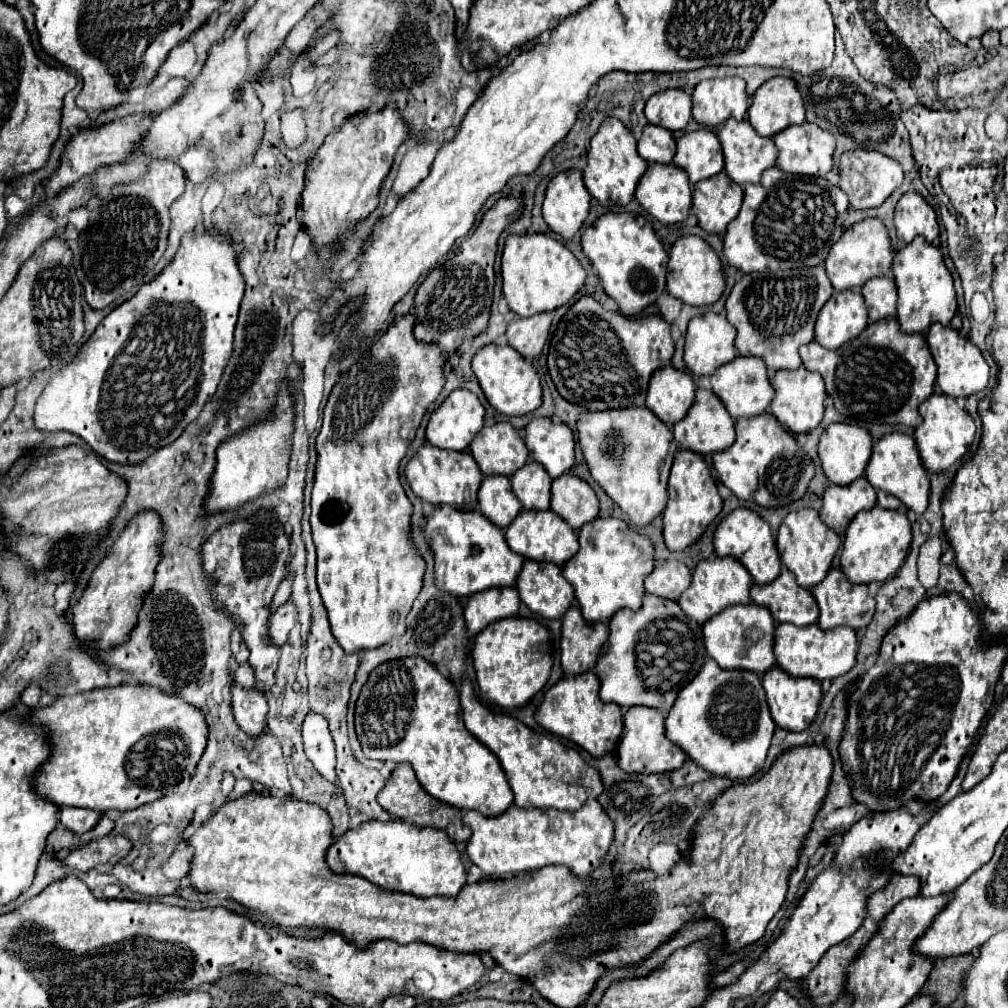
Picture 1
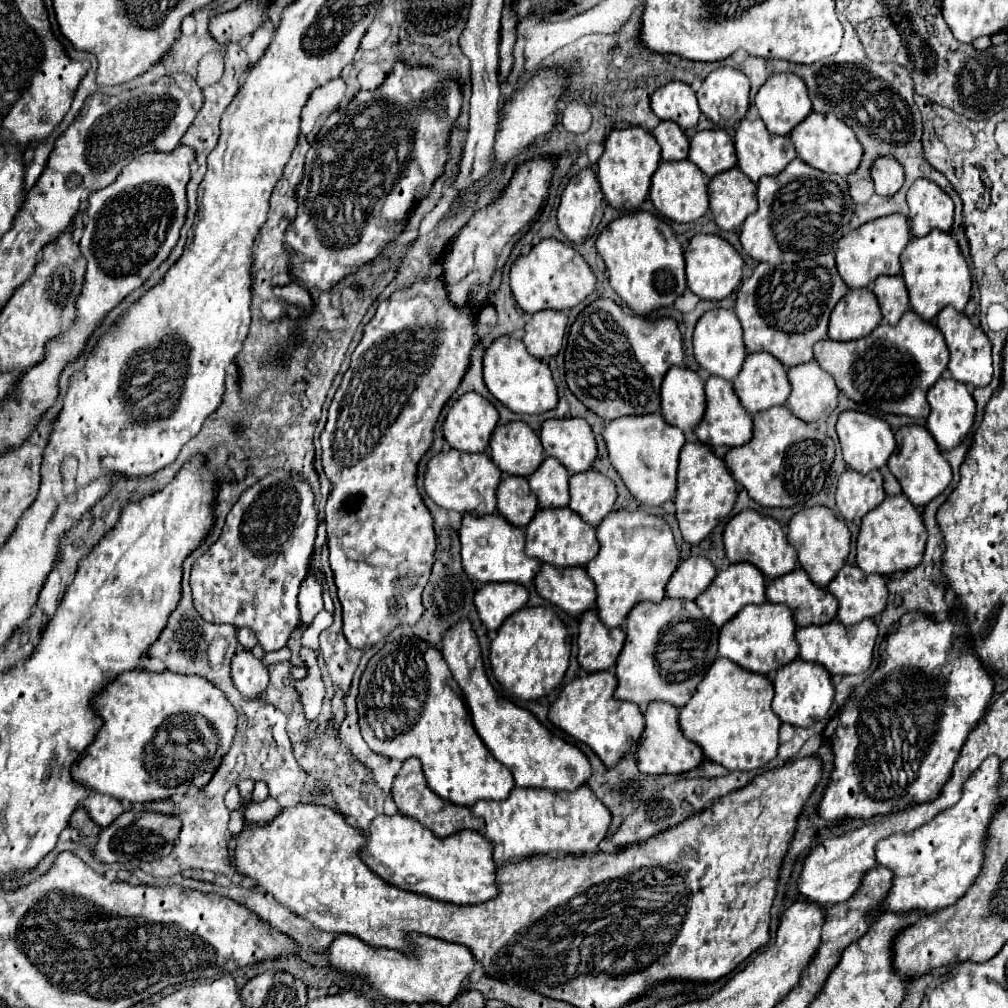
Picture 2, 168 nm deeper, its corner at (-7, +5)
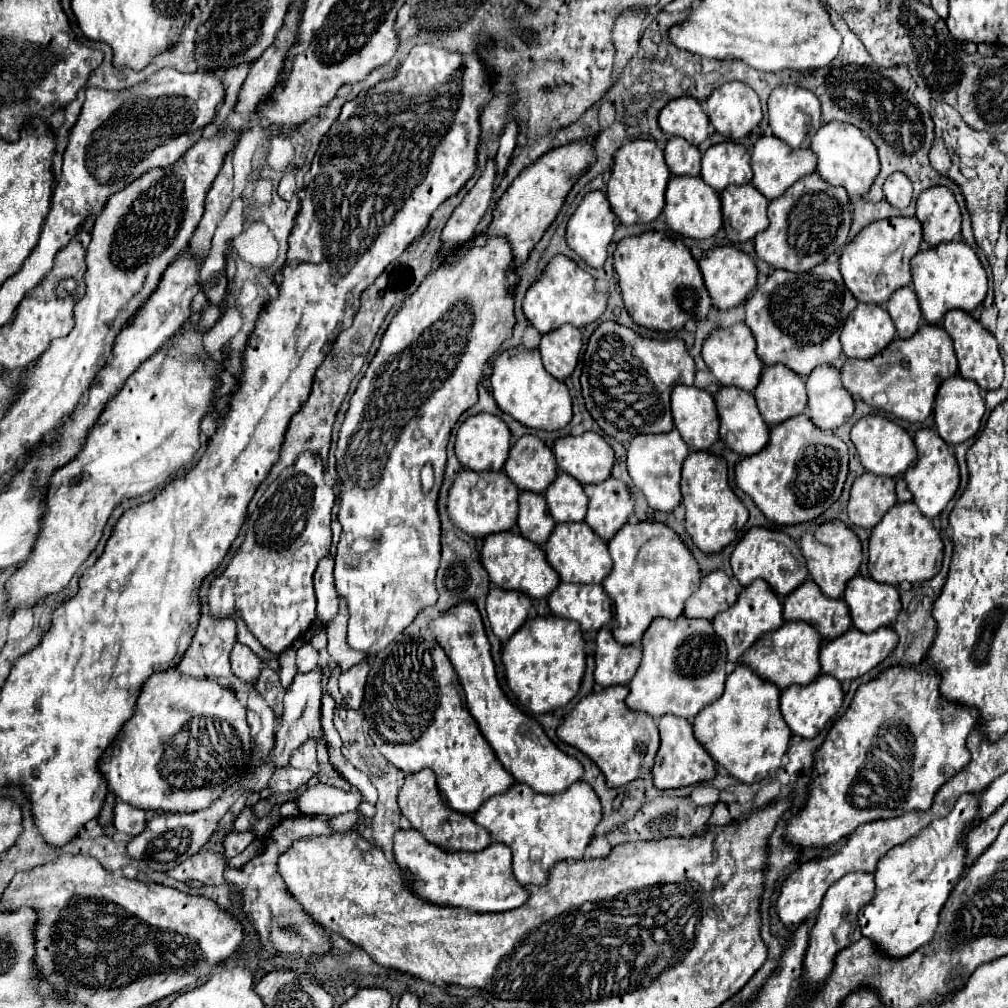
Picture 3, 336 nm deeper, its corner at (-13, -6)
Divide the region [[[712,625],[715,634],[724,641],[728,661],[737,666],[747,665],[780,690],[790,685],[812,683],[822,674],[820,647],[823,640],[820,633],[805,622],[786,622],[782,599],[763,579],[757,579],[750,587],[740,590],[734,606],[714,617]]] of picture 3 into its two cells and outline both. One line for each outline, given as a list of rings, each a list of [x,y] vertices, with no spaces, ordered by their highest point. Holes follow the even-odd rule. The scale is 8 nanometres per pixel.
[[[757,579],[750,587],[740,590],[734,606],[727,611],[718,614],[712,620],[715,634],[724,641],[727,650],[727,660],[733,665],[739,665],[742,655],[750,649],[753,644],[766,633],[780,629],[786,623],[783,618],[782,599],[772,591],[763,579]]]
[[[786,622],[780,629],[760,637],[748,651],[742,655],[740,664],[747,665],[763,680],[775,684],[783,690],[790,685],[812,683],[816,676],[822,674],[820,667],[820,647],[823,640],[815,628],[805,622]]]

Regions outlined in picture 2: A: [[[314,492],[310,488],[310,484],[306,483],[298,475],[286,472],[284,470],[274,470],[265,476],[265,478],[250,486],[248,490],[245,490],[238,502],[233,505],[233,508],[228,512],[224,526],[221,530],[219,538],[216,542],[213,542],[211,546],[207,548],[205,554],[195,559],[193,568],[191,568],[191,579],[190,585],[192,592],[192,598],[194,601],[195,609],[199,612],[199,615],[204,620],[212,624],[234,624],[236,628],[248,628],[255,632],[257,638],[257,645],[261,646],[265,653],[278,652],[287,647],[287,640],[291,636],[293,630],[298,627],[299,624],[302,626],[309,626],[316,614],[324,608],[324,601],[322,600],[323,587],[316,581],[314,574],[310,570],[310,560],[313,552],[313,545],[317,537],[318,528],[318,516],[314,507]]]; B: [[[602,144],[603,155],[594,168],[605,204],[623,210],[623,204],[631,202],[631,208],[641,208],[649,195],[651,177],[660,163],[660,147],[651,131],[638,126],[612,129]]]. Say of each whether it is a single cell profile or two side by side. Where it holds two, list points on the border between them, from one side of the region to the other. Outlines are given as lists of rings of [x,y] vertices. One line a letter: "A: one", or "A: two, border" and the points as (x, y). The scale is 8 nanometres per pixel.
A: two, border (311, 572), (300, 583), (297, 593), (296, 599), (300, 623)
B: one

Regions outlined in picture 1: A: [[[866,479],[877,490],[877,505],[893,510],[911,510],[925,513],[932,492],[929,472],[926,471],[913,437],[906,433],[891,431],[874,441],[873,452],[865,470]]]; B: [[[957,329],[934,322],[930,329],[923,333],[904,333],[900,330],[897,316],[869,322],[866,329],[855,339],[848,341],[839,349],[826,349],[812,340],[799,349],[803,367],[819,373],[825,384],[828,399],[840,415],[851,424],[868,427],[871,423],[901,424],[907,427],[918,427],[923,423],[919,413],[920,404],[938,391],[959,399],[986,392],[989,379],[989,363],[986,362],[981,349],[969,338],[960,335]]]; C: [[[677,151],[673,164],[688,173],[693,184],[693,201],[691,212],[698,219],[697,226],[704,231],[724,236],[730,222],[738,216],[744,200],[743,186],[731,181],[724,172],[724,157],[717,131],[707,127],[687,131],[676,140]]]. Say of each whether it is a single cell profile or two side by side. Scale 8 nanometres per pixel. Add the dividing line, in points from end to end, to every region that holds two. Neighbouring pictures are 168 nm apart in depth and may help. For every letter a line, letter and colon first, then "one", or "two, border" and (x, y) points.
A: two, border (877, 490), (881, 489), (891, 493), (900, 502), (902, 507)
B: two, border (926, 334), (925, 340), (929, 346), (936, 368), (934, 381), (936, 389)
C: two, border (723, 170), (708, 178), (693, 184)

